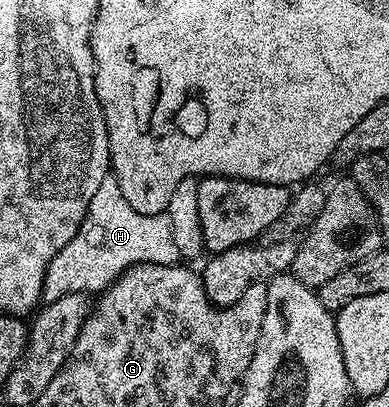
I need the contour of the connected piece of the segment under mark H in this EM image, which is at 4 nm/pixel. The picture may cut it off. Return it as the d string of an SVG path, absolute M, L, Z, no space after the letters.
M109 174L101 178L101 186L97 194L93 194L93 202L89 202L87 217L81 222L77 234L49 264L43 283L43 300L65 298L65 294L74 292L99 294L135 264L177 264L180 260L167 215L137 214L137 210L125 202L117 178Z

